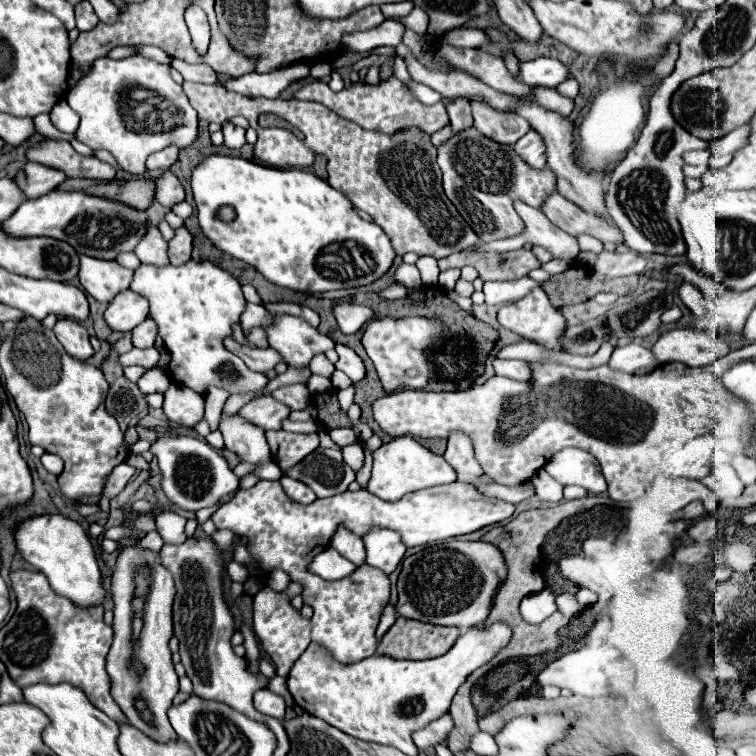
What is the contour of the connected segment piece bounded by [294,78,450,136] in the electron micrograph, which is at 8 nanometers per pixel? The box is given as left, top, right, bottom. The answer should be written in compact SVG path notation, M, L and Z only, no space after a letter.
M312 80L306 86L302 86L296 94L296 100L314 100L324 104L326 108L334 110L338 116L356 122L362 128L368 130L376 130L376 132L384 132L384 134L394 134L394 132L402 132L402 130L410 130L410 128L418 128L422 132L426 132L428 136L432 136L434 132L442 130L444 126L448 126L448 112L446 112L446 104L438 102L432 106L426 106L422 102L418 102L408 88L396 80L384 80L380 84L350 84L348 88L344 88L342 92L332 92L328 88L326 82L320 80Z

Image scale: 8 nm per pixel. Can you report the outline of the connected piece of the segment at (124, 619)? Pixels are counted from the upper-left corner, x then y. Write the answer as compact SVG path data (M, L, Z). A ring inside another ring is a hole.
M128 542L122 548L116 572L112 576L114 594L114 642L106 658L106 672L112 680L112 698L118 702L122 712L128 716L130 724L142 730L146 736L168 742L176 738L174 728L168 722L168 708L178 692L178 676L170 660L168 640L172 638L172 602L174 602L174 580L172 574L160 564L158 552L142 550L138 542ZM134 616L142 616L144 628L136 642L132 640ZM136 698L146 702L152 720L146 722L136 710Z

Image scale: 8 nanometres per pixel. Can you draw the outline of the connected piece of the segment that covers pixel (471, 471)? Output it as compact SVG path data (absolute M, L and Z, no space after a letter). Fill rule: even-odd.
M462 432L450 434L444 458L454 468L456 476L458 476L456 478L458 482L468 482L468 484L476 486L478 492L484 492L484 496L504 498L504 500L508 500L512 504L518 504L518 502L534 496L532 490L522 490L522 494L520 494L520 490L516 490L516 492L512 492L512 490L492 490L488 484L480 482L482 468L480 468L480 464L474 458L474 450L472 450L472 444L470 444L468 436L464 436Z

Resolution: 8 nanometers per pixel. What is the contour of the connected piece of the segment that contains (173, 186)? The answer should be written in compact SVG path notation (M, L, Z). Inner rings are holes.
M166 170L156 182L158 182L158 196L156 198L158 198L158 202L164 208L172 210L174 204L178 204L178 202L184 200L184 188L182 188L182 184L178 182L178 178L170 170Z

